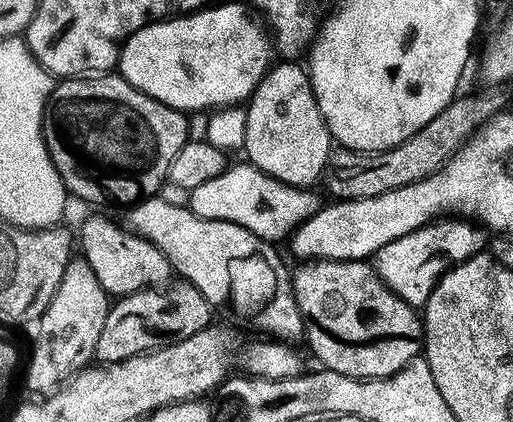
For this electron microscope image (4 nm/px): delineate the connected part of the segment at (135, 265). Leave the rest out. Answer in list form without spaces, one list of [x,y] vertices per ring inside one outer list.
[[[92,216],[80,228],[80,248],[84,251],[81,252],[82,258],[90,262],[90,270],[94,270],[102,290],[106,290],[109,297],[119,298],[140,292],[144,288],[169,283],[173,271],[162,250],[129,230],[123,223],[120,224],[115,224],[104,216]]]

